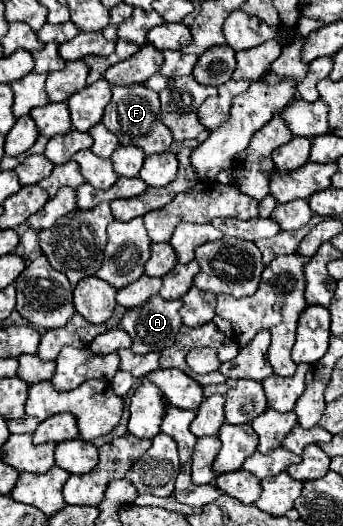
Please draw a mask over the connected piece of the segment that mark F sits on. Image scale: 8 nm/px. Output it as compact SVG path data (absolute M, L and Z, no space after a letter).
M134 84L134 86L112 86L112 102L106 106L102 124L114 132L124 146L138 146L144 150L146 156L166 152L168 146L172 144L172 134L170 130L162 124L160 116L160 100L154 90L150 90L144 84Z

